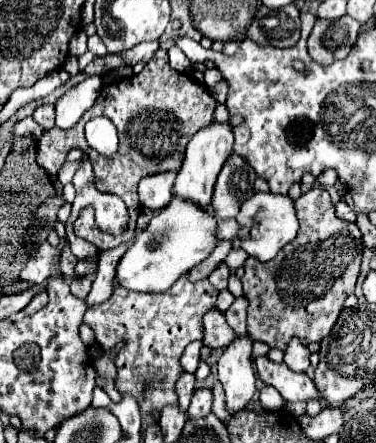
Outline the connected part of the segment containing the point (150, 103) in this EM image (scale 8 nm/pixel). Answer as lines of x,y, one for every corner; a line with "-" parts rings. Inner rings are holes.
159,48
155,52
155,56
145,64
145,68
137,76
129,76
129,78
107,84
101,90
95,106
83,114
83,118
77,122
77,126
73,126
69,130
61,130
61,128
47,130
41,136
41,140
37,142
37,160
39,160
39,166
45,168
47,174
57,174
57,170
59,170
57,164
63,162
67,152
71,148
79,148
93,162
95,188
99,192
117,194
129,210
129,230
123,236
113,236
113,240
99,240
99,236
93,236
95,226
83,226
83,212
79,214
79,218
73,224
75,234
83,240
89,240
99,250
107,250
121,242
131,240
135,234
135,220
141,210
139,198
137,198
139,180
145,176
179,170
189,138
213,122
215,106
217,106
217,102
211,96
209,88
205,84
197,82
195,78
191,78
191,74
179,74
179,72
171,70
171,66
167,64
167,52
-
95,116
107,116
117,126
119,150
115,156
101,156
101,154
97,154
97,150
93,150
87,144
87,140
83,136
83,128
85,128
87,120
91,120

